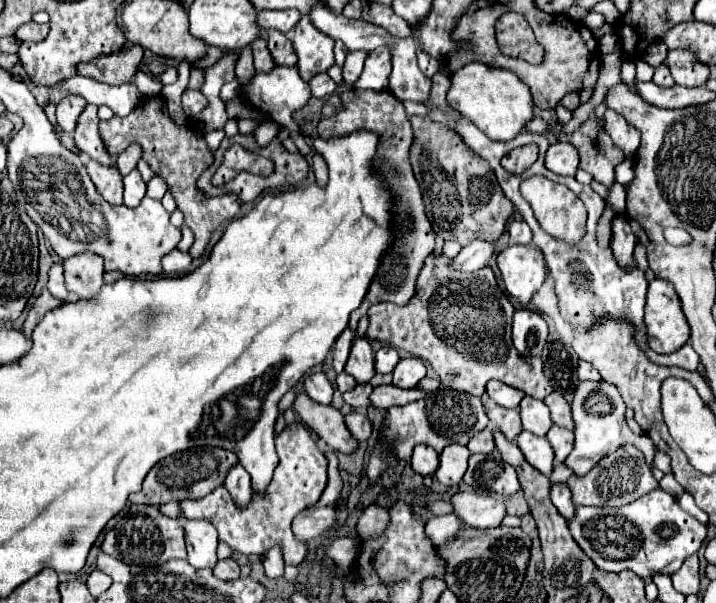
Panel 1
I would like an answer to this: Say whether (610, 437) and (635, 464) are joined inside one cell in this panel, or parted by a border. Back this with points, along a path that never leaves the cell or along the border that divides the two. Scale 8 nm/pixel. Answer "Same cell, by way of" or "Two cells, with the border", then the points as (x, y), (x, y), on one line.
Two cells, with the border (573, 475), (585, 476), (604, 456), (619, 450), (625, 445), (638, 447), (644, 454), (646, 464), (652, 470)

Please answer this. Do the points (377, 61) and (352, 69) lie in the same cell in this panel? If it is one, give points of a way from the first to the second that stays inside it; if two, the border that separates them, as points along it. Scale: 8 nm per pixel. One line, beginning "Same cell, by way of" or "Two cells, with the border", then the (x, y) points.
Two cells, with the border (353, 85), (358, 81), (358, 78), (360, 78), (360, 74), (362, 74), (363, 72), (364, 64), (367, 58), (367, 53)

